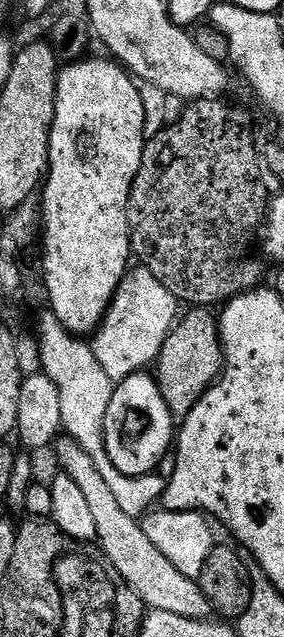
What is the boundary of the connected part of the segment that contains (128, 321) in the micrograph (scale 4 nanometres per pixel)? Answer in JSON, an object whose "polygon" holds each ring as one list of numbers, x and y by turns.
{"polygon":[[138,264,127,271,106,317,102,319,90,342,96,360,100,361,101,368,111,382,123,382,128,376,149,369,157,361,167,336,177,323,180,314,178,309,178,299,152,272,148,272,146,266]]}

